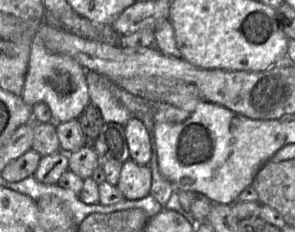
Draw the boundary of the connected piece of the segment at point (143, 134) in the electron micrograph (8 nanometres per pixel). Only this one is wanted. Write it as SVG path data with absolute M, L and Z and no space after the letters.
M131 116L124 125L130 158L140 165L148 165L152 157L152 133L137 117Z

